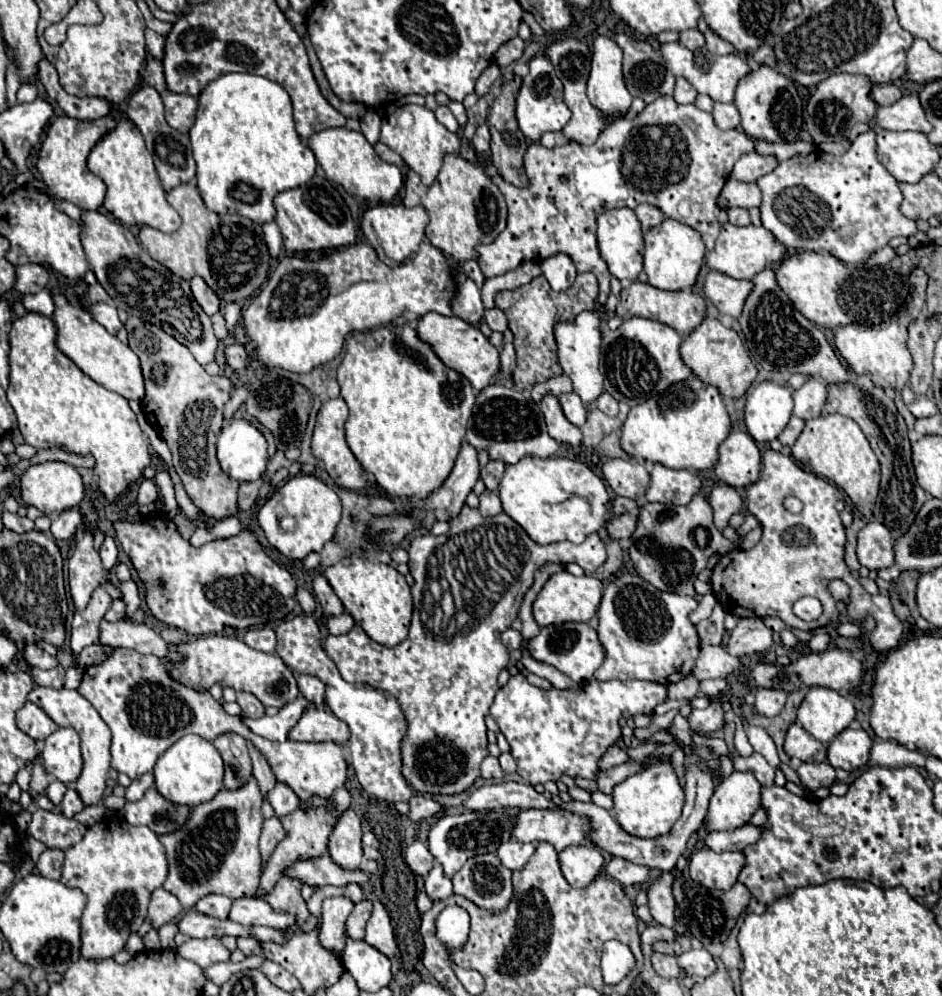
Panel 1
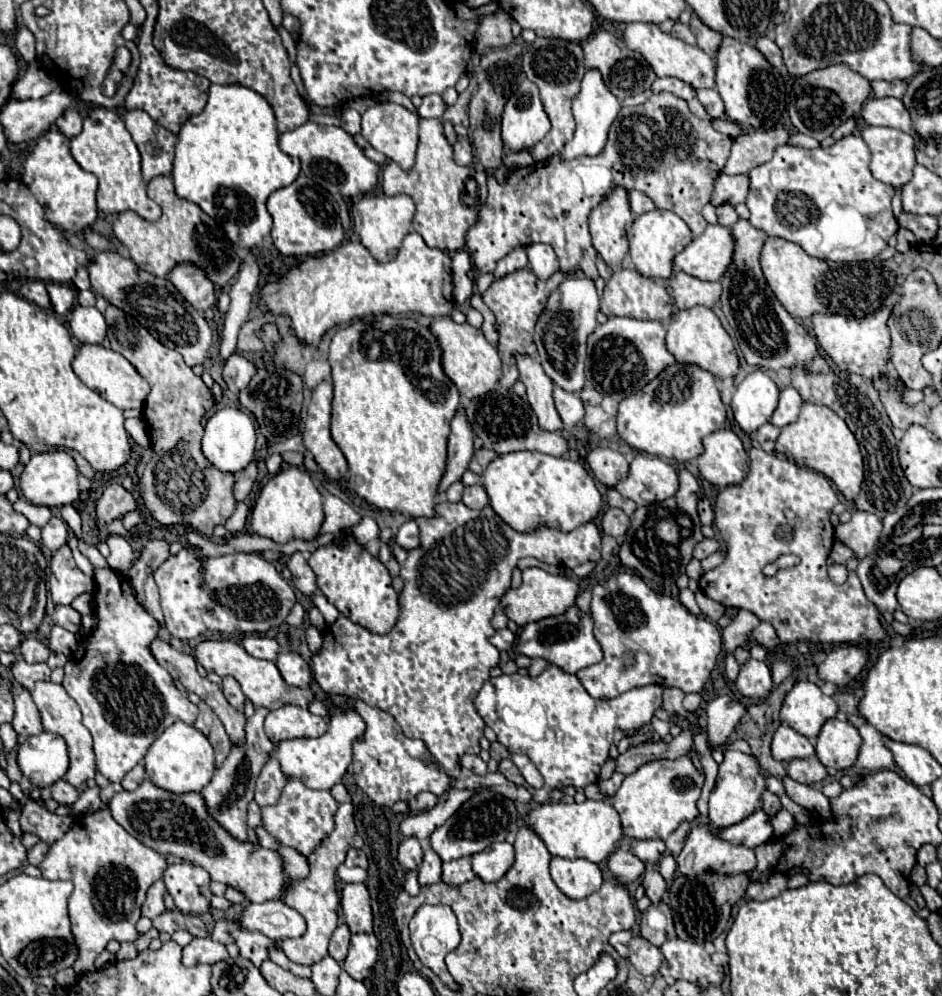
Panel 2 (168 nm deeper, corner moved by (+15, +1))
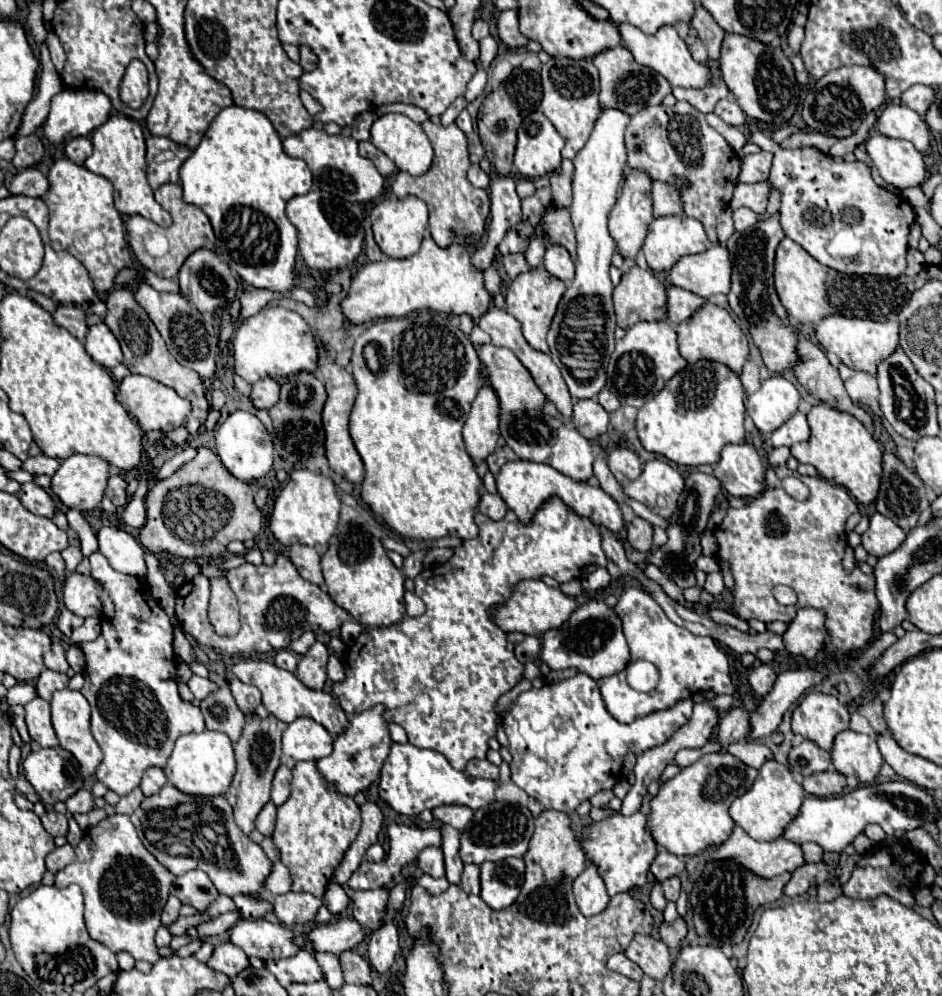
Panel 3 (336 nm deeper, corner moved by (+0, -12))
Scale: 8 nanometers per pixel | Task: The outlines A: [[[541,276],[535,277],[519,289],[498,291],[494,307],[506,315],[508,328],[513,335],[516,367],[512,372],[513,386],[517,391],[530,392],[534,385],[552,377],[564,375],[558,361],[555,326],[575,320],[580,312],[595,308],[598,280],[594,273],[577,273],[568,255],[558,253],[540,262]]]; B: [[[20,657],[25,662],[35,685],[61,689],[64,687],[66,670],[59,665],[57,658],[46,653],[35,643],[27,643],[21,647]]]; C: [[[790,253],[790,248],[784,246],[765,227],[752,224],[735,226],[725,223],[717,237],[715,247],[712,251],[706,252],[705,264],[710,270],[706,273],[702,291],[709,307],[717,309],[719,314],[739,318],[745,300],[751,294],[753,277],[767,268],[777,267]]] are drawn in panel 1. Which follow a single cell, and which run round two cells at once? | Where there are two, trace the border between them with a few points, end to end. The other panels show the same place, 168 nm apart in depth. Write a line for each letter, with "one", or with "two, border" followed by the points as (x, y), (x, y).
A: two, border (542, 273), (546, 281), (557, 291), (565, 290), (570, 286), (577, 273)
B: two, border (57, 665), (48, 669), (37, 667), (30, 667), (28, 669)
C: two, border (710, 270), (714, 269), (735, 278), (751, 280)

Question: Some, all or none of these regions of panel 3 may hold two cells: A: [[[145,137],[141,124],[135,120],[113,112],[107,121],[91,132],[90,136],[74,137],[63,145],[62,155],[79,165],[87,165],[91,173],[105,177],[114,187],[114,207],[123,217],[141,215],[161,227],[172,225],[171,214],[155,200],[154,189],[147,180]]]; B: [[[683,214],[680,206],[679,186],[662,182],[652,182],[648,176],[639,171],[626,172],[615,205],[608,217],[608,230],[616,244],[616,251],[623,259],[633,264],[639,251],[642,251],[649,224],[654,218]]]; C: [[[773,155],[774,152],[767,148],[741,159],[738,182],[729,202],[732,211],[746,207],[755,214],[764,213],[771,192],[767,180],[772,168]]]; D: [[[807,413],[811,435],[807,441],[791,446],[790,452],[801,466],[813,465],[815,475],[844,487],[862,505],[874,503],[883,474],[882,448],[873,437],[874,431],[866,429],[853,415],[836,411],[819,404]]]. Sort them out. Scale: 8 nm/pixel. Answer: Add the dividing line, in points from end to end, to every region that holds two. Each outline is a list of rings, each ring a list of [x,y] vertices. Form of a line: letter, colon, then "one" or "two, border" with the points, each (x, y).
A: two, border (90, 136), (92, 150), (87, 157), (86, 164)
B: two, border (652, 182), (649, 194), (652, 208), (651, 214), (654, 217)
C: two, border (738, 182), (752, 183), (762, 180), (766, 182)
D: one

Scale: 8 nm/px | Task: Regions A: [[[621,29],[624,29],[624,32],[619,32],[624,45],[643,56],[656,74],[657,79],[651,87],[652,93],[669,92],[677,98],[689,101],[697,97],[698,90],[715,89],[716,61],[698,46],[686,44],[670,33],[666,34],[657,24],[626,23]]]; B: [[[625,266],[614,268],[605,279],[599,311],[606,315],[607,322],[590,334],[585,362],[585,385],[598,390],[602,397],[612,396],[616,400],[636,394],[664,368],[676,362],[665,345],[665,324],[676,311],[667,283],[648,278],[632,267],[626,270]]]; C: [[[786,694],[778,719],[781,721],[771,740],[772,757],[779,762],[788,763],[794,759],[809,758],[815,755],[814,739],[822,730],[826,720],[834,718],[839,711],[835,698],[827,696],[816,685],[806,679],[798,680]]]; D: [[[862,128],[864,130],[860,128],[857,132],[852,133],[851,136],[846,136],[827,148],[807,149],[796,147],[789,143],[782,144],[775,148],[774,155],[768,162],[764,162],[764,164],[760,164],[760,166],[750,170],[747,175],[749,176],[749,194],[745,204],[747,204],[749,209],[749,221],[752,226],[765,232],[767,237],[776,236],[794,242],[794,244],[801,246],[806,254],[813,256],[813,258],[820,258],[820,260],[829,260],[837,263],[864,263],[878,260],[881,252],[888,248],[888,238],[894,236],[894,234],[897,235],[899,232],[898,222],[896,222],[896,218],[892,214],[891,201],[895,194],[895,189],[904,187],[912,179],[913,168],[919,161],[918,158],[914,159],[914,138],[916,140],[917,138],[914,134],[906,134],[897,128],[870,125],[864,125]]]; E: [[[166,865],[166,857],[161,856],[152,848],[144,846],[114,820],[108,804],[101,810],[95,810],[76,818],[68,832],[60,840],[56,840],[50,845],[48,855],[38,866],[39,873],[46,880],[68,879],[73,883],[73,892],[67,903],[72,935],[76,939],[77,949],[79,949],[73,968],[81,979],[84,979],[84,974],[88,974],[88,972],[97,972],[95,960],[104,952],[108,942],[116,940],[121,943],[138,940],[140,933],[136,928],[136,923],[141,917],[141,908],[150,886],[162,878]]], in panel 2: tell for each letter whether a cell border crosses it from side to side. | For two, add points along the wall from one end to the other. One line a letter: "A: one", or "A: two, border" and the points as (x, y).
A: two, border (657, 78), (665, 75), (678, 77), (697, 90)
B: two, border (607, 319), (613, 316), (628, 316), (638, 319), (656, 319), (664, 324)
C: two, border (781, 723), (787, 723), (813, 740)
D: two, border (858, 131), (861, 139), (869, 149), (869, 170), (877, 179), (887, 183), (894, 189)
E: one

